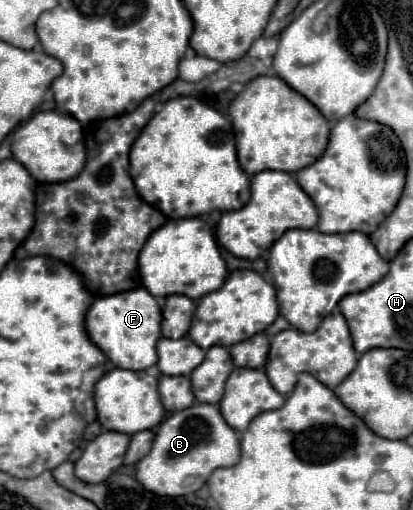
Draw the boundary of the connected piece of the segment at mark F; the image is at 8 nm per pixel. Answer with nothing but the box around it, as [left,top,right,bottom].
[85,288,161,370]

